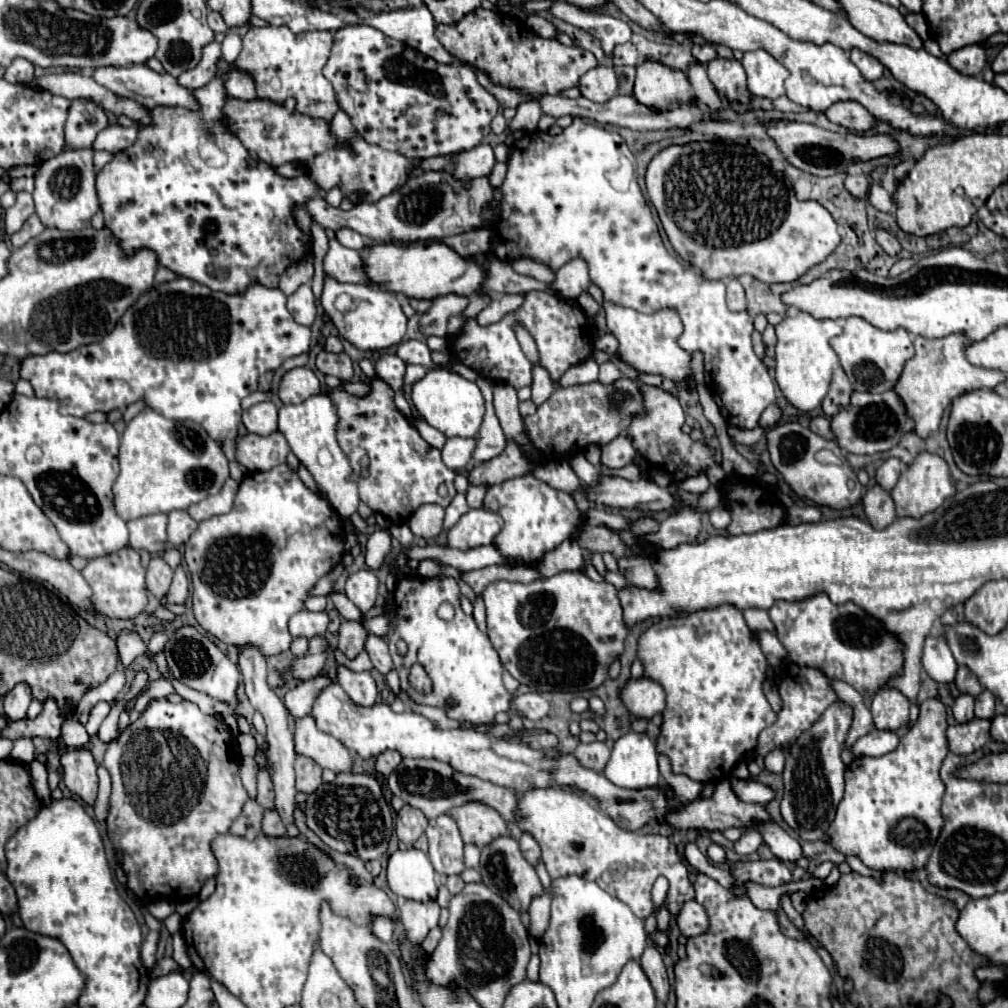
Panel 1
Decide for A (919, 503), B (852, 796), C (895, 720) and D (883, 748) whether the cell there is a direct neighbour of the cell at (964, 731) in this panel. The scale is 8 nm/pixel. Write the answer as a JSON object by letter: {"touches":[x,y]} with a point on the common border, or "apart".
{"A":"apart","B":{"touches":[947,738]},"C":"apart","D":"apart"}

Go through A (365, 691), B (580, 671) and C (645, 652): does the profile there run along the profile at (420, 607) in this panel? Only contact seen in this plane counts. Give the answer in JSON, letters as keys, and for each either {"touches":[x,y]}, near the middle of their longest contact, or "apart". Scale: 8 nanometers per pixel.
{"A":"apart","B":{"touches":[496,651]},"C":"apart"}

